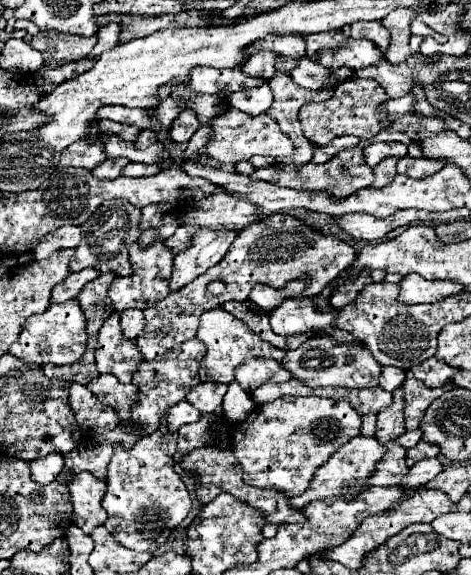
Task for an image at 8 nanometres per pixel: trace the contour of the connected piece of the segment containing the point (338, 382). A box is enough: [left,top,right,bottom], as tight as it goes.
[281,337,381,387]

